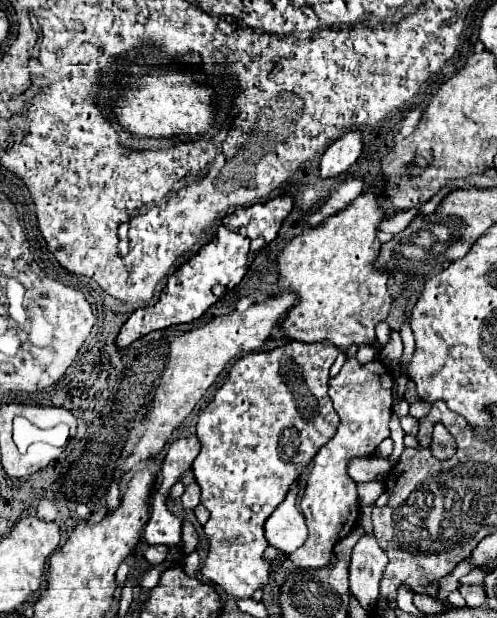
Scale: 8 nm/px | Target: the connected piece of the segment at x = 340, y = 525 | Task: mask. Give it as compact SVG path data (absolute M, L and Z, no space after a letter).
M350 358L336 378L330 380L328 396L334 404L336 414L340 416L338 432L328 444L324 444L312 460L312 470L306 482L304 496L300 500L300 512L306 518L308 540L302 548L284 558L292 560L296 568L322 568L332 558L332 546L344 538L358 522L358 494L356 482L346 472L346 462L354 456L372 456L378 444L390 436L388 422L392 416L392 376L388 372L376 372L374 366L380 366L378 360L360 366L356 358Z

